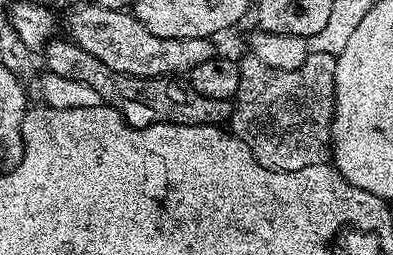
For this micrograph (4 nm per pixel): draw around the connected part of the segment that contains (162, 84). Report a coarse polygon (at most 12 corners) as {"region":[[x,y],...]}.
{"region":[[69,38],[45,71],[100,94],[133,128],[229,125],[224,98],[189,83],[112,70]]}

